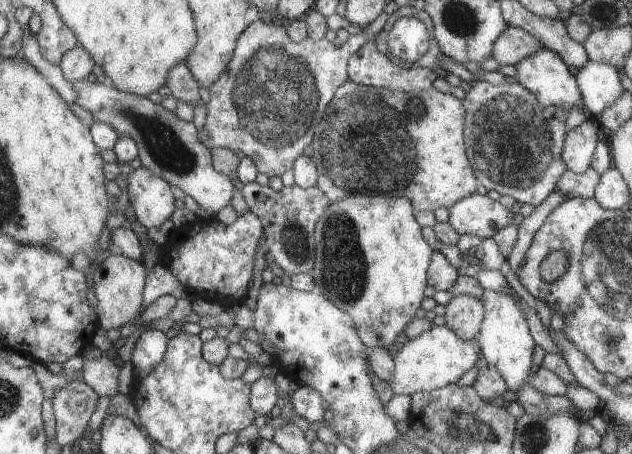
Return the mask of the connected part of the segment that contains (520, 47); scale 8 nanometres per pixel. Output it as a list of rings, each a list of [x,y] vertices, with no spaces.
[[[508,26],[495,42],[491,57],[502,66],[514,66],[514,63],[524,60],[524,57],[542,47],[540,41],[536,41],[536,37],[518,27]]]

